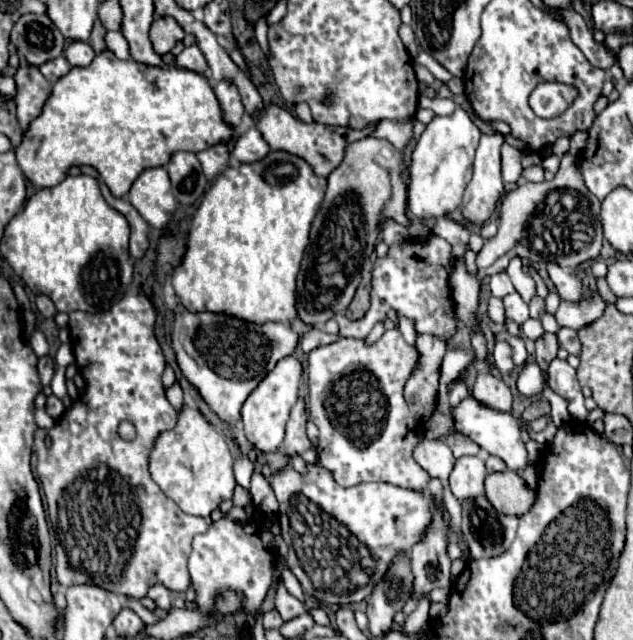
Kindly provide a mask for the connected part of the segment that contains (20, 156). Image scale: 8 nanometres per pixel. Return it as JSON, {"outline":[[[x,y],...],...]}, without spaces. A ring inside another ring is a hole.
{"outline":[[[104,50],[90,66],[72,68],[52,86],[42,114],[30,124],[22,144],[16,148],[16,160],[36,188],[56,186],[66,178],[70,166],[88,164],[98,170],[110,192],[120,198],[128,194],[142,170],[166,166],[174,152],[200,152],[210,148],[210,144],[228,144],[232,136],[234,128],[224,120],[220,102],[204,74],[176,66],[148,66],[134,60],[118,60],[110,50]]]}

